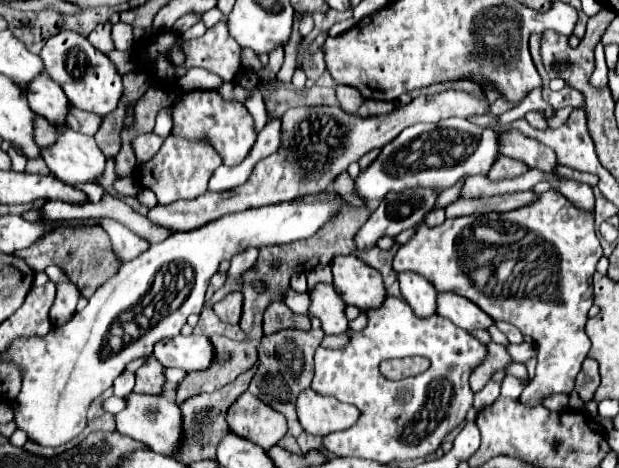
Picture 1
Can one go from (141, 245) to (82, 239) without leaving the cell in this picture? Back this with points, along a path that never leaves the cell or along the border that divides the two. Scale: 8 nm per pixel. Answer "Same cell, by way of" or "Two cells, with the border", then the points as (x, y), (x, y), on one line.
Two cells, with the border (103, 227), (104, 229), (106, 229), (106, 233), (108, 233), (111, 241), (111, 252), (114, 255), (116, 255), (117, 260), (120, 260), (122, 263)

